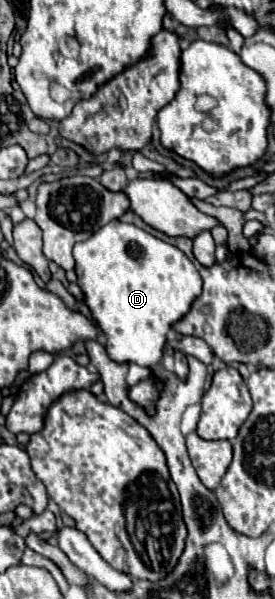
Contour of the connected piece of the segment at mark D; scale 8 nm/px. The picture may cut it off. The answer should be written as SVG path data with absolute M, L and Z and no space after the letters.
M110 221L100 231L96 231L90 239L74 245L76 259L76 275L78 285L86 295L86 305L92 311L98 327L106 337L106 351L118 363L138 363L142 367L152 367L160 361L162 349L166 343L166 333L172 329L172 323L182 319L188 313L188 307L202 291L202 277L196 271L194 263L174 245L156 239L144 229Z

